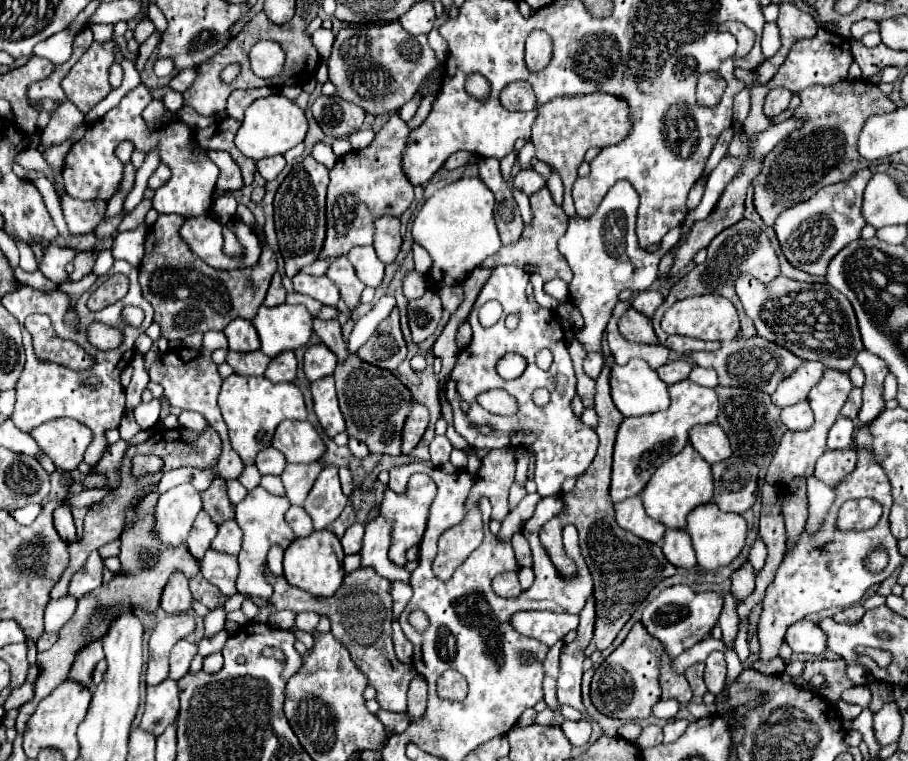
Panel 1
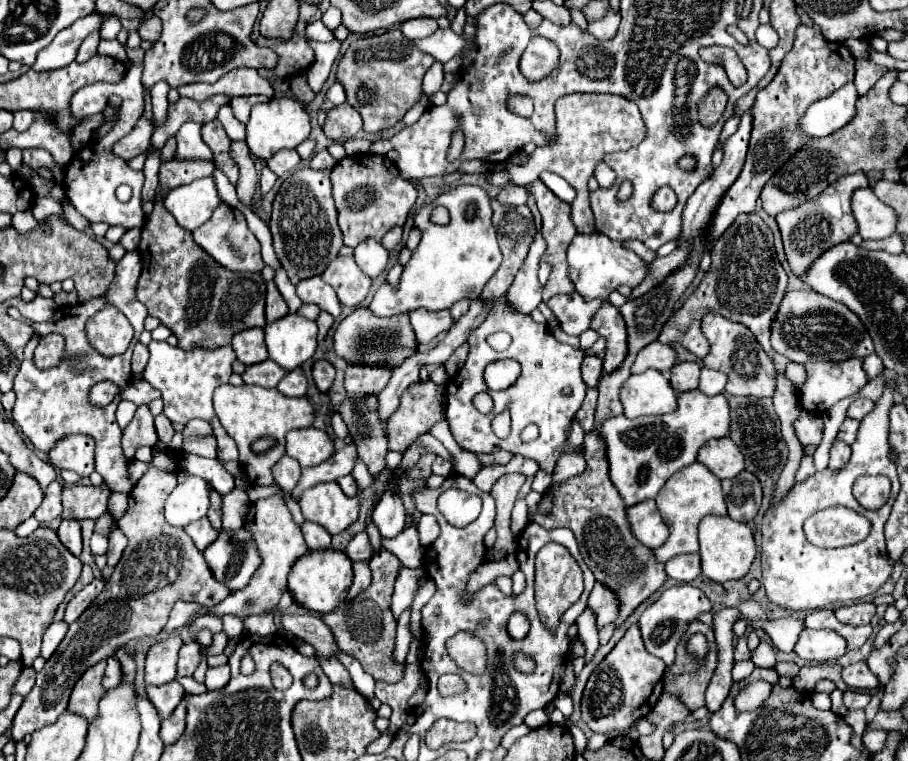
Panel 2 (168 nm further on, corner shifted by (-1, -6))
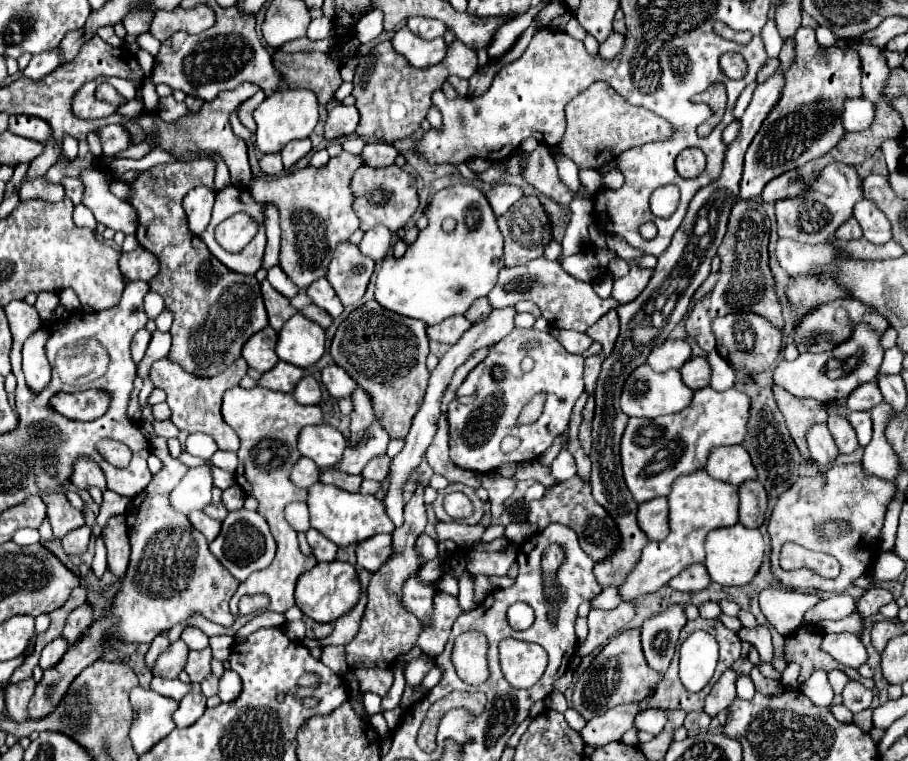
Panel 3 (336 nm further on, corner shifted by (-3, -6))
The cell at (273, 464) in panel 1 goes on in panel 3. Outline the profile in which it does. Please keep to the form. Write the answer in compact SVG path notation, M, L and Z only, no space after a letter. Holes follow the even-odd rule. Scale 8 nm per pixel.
M300 457L294 467L292 467L292 473L290 473L290 481L296 485L296 487L304 487L308 489L312 483L316 483L320 477L320 469L314 465L312 459L308 457Z

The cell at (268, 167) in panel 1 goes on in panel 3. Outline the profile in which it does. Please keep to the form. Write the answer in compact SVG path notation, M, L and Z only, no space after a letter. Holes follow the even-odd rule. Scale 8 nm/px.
M300 139L300 141L290 141L280 153L282 153L282 161L284 161L284 169L290 169L296 161L300 161L306 153L310 153L312 143L310 139Z

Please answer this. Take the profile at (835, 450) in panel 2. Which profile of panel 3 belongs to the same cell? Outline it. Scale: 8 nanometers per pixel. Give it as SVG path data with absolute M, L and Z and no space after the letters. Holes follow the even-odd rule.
M836 415L828 417L828 429L830 429L830 433L832 433L832 437L834 437L836 447L838 447L840 453L848 455L848 453L852 453L852 451L858 449L856 433L854 433L854 429L850 427L850 423L846 419L836 417Z

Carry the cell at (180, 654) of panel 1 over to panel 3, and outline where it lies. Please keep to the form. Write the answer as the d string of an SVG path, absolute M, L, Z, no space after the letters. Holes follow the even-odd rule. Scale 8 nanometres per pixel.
M210 647L202 649L202 651L190 651L188 659L186 659L186 667L184 671L190 675L192 683L200 683L206 675L210 675Z

